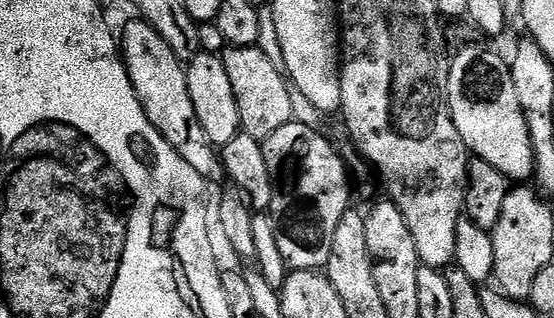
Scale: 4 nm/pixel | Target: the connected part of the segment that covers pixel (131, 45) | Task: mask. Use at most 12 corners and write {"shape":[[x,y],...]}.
{"shape":[[132,17],[121,58],[145,117],[205,181],[221,171],[187,68]]}

